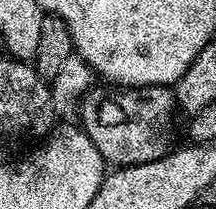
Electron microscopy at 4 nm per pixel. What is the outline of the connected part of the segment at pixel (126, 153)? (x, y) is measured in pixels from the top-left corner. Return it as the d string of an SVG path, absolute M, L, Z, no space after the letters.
M169 86L98 90L91 89L82 98L80 126L92 141L92 145L96 145L96 149L107 164L113 165L115 168L136 166L144 162L156 161L171 150L170 122L174 119L174 111L176 112L176 95Z

